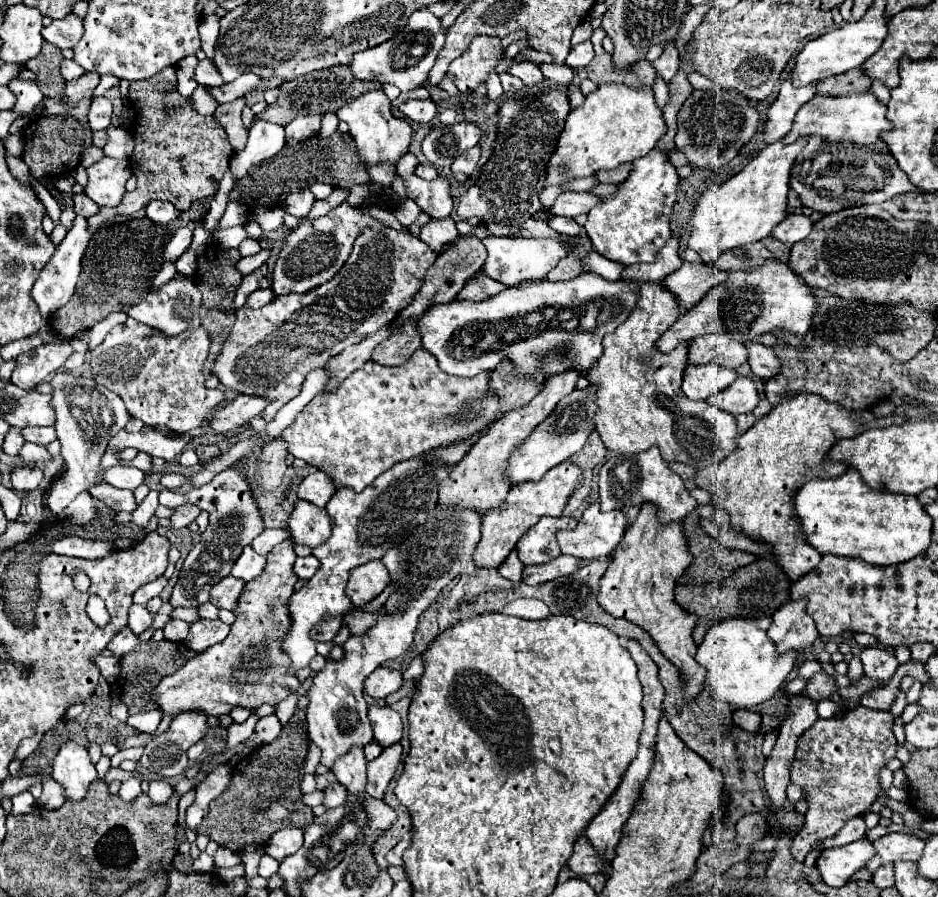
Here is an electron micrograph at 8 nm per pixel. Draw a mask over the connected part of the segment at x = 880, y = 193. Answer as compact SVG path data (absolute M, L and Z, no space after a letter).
M870 89L858 95L812 97L796 113L792 127L792 131L810 137L790 171L790 187L800 195L802 205L814 211L834 213L846 207L884 203L898 193L918 191L898 163L894 163L886 143L882 143L880 133L884 129L890 129L886 105Z

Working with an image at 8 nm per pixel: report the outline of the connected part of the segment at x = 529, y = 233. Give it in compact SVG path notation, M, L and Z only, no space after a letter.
M528 219L522 225L522 231L518 233L518 237L562 237L562 235L558 231L554 231L552 227L548 227L544 221Z

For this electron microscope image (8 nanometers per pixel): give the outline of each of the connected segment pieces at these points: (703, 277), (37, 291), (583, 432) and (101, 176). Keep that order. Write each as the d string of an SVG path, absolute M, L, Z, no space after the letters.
M684 261L678 271L664 279L664 285L680 299L682 309L690 309L706 295L710 287L722 283L726 275L726 271L720 271L714 265Z
M76 215L72 229L66 233L66 237L58 245L54 257L50 259L50 263L46 265L46 269L40 273L38 281L32 287L32 297L34 297L42 317L50 317L56 309L60 309L72 297L72 293L76 289L78 275L80 275L80 261L82 261L82 255L90 243L90 239L92 239L92 231L88 227L88 219L82 215Z
M588 385L582 391L576 389L570 395L566 395L558 403L558 407L548 415L548 419L544 419L530 433L530 437L526 437L526 443L522 443L522 447L518 447L518 451L512 451L506 471L504 471L510 485L518 485L522 481L538 481L538 479L542 479L542 475L546 471L550 471L558 463L568 461L574 453L578 453L584 447L588 435L594 431L594 423L592 423L594 413L596 413L596 401L594 401L592 385Z
M102 157L98 163L88 167L86 171L88 171L88 185L84 193L100 207L120 205L126 193L126 181L132 175L130 163L126 159Z

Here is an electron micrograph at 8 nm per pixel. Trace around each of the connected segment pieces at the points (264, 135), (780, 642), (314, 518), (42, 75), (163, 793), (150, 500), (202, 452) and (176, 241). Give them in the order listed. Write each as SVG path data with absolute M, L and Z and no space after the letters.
M256 121L250 129L248 143L242 151L234 153L230 159L230 169L238 179L242 179L250 167L258 165L264 159L274 157L284 147L284 127L268 121Z
M806 599L786 601L774 615L768 629L768 637L776 643L778 653L804 651L818 639L814 619L806 613Z
M302 499L296 501L296 507L288 519L288 527L292 539L298 545L308 547L318 547L332 535L332 523L330 517L326 515L326 509L318 509Z
M44 41L42 51L38 53L38 57L34 57L34 59L30 59L26 63L26 67L38 75L36 77L36 85L40 87L44 97L56 99L56 101L64 101L62 99L62 91L64 91L66 83L64 83L64 79L60 75L62 59L64 59L62 51Z
M156 779L156 781L150 781L150 791L148 791L148 797L154 801L154 803L166 803L172 795L172 785L166 781L166 779Z
M152 489L150 493L148 493L148 497L138 505L138 509L132 513L132 523L136 523L136 525L140 525L140 527L144 527L152 517L154 517L154 513L156 513L156 509L158 509L158 491L156 489Z
M198 445L198 447L196 447L196 453L198 453L200 461L204 463L204 461L210 461L212 457L220 455L222 451L220 451L220 447L218 447L218 445Z
M190 223L186 227L180 227L174 237L170 239L170 243L164 249L164 263L176 263L180 259L180 255L190 247L192 241L192 231L198 223Z

